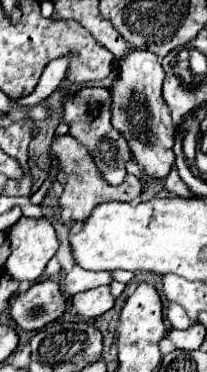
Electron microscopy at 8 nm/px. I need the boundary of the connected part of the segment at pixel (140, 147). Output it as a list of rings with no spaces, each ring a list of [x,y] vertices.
[[[128,47],[126,55],[118,61],[118,79],[110,85],[112,125],[126,137],[134,161],[148,177],[158,181],[162,181],[174,165],[174,125],[162,97],[162,81],[164,69],[158,57],[148,49]]]

